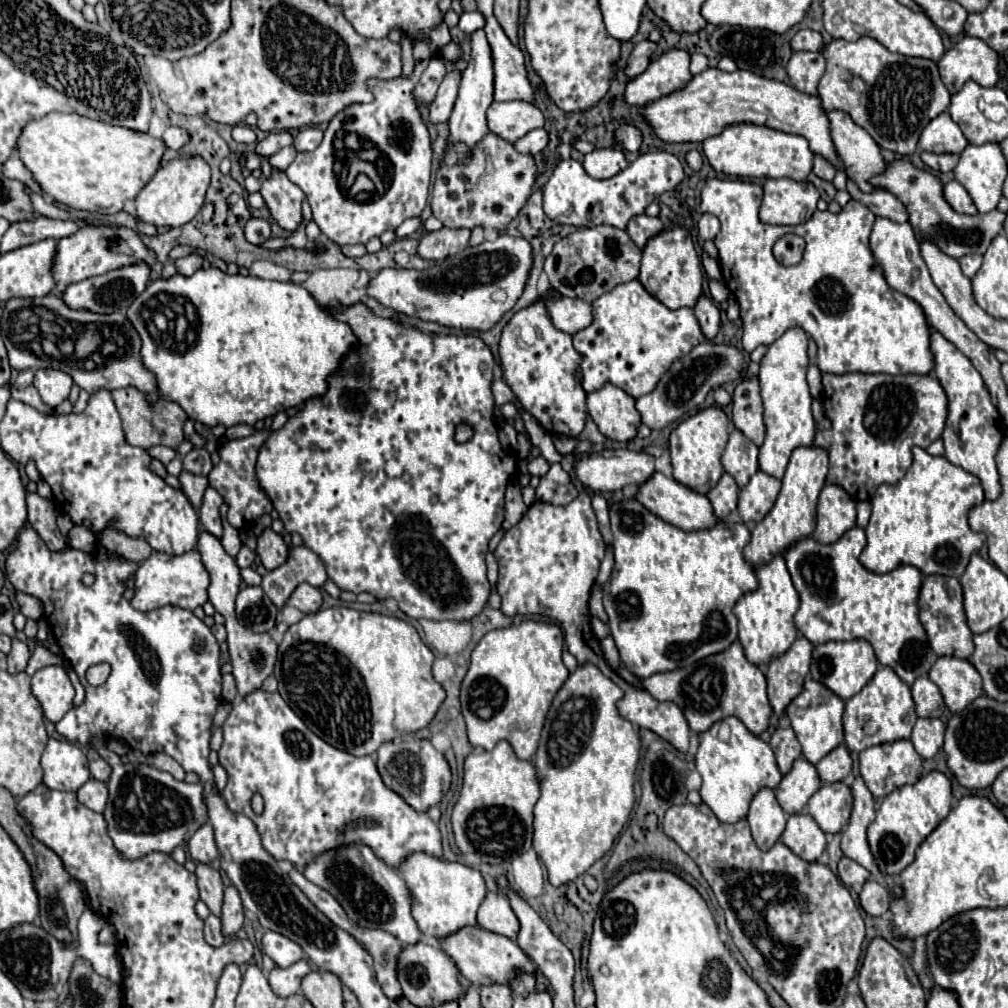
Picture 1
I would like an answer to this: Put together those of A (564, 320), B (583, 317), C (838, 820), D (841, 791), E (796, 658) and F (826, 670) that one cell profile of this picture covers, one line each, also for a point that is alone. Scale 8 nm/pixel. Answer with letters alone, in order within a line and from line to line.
A B
C D
E
F

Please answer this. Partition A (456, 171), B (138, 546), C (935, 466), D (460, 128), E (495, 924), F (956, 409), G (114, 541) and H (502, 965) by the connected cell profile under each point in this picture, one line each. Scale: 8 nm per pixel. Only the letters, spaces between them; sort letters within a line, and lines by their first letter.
A
B G
C
D
E
F
H

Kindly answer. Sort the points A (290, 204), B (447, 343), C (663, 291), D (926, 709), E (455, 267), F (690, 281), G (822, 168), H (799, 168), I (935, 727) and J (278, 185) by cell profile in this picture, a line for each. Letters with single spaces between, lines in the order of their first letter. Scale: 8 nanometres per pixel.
A J
B
C F
D
E
G
H
I

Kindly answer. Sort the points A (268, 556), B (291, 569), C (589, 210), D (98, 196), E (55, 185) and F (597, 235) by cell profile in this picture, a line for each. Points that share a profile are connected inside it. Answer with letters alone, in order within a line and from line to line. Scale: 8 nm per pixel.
A
B
C
D E
F

